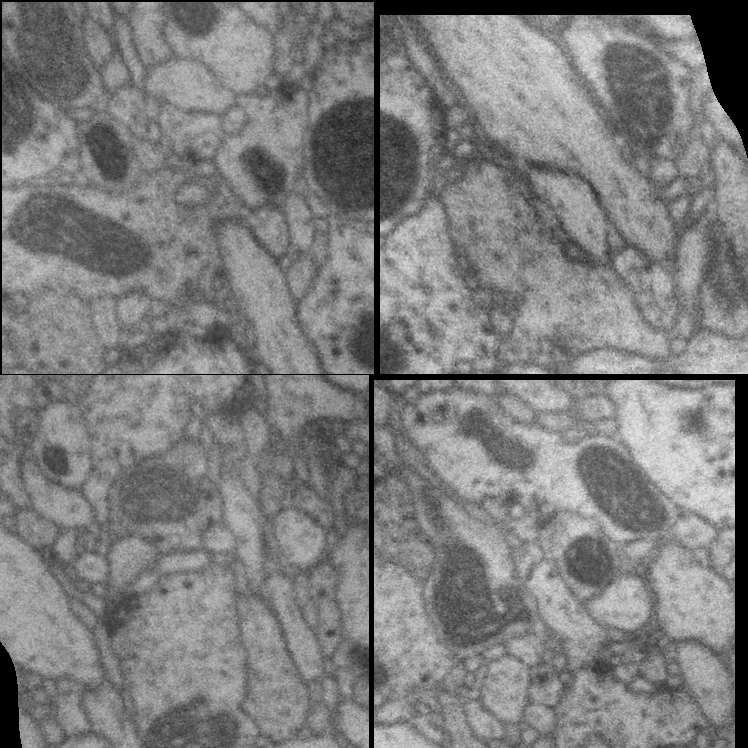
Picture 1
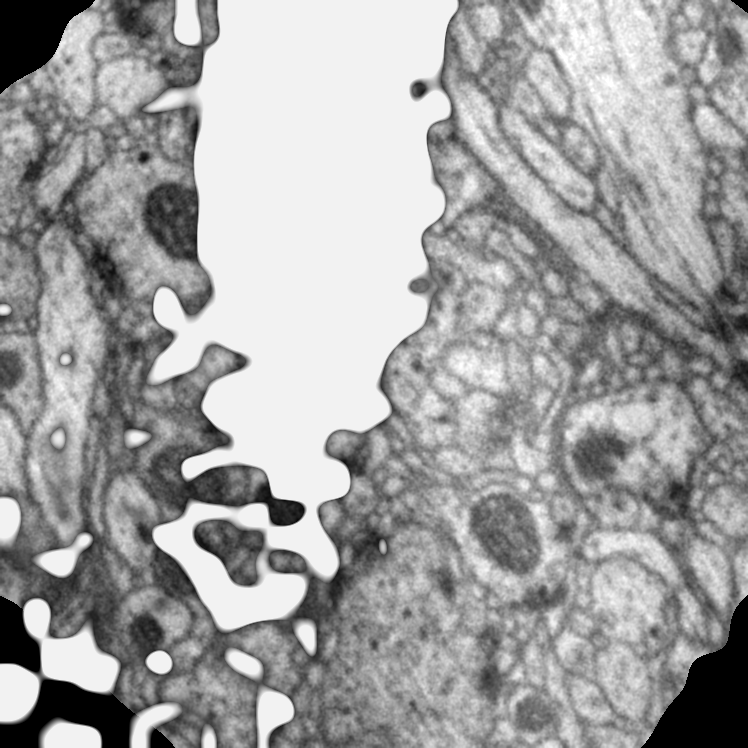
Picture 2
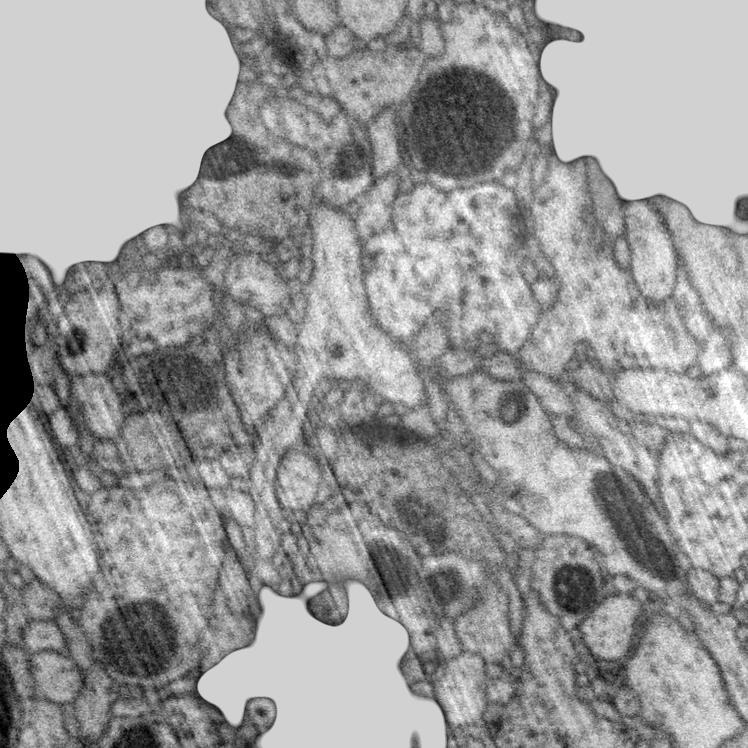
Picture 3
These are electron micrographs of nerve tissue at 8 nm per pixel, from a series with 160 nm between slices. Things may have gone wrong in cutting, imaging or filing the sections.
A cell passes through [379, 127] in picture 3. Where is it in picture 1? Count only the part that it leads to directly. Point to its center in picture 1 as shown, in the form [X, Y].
[301, 223]

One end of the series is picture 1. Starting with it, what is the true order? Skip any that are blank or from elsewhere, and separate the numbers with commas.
1, 3, 2

